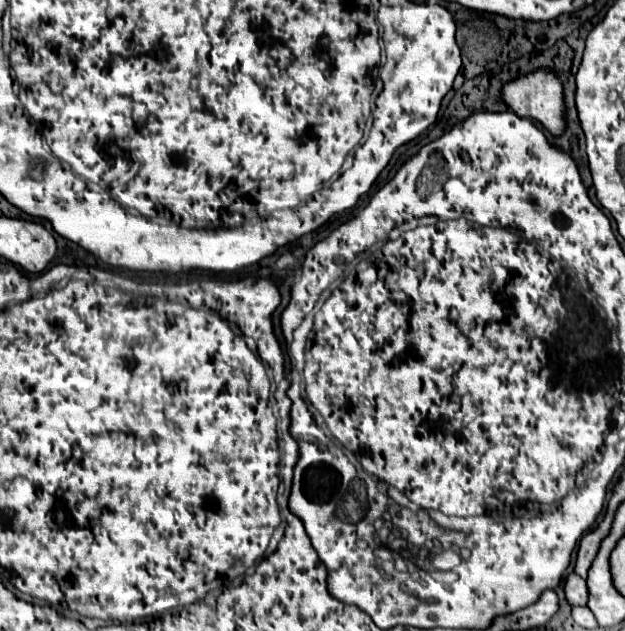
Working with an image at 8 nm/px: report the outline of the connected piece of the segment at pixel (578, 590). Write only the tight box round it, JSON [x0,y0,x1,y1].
[565,574,589,606]

